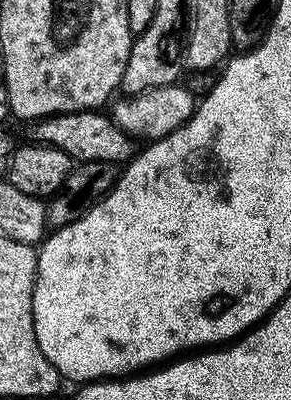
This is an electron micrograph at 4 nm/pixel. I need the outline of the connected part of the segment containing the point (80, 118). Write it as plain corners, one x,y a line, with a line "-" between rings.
101,110
87,112
64,112
58,116
44,116
32,125
32,139
39,144
55,146
63,150
74,162
107,162
114,166
124,166
137,155
139,144
132,136
113,121
112,115

